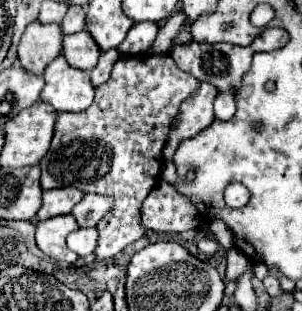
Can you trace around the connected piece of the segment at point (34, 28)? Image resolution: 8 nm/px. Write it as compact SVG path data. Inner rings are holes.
M34 21L26 27L20 45L20 65L36 75L42 75L46 65L62 53L62 29L58 23Z

